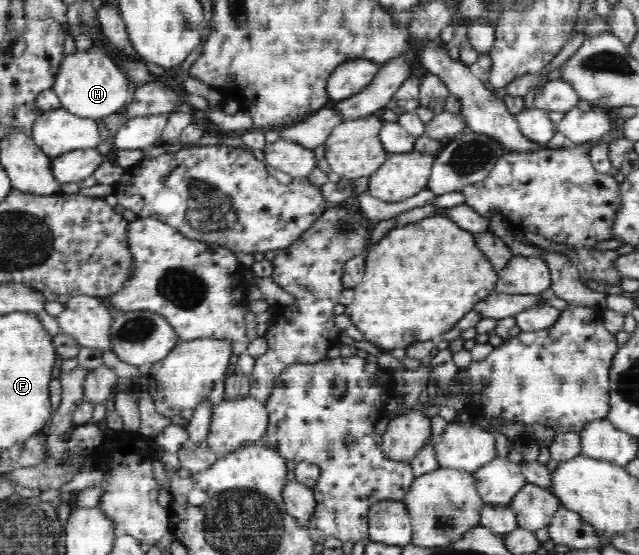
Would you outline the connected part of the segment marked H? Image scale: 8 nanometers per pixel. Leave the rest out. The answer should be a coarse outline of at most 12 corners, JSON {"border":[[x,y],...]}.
{"border":[[97,47],[63,56],[52,89],[64,109],[104,119],[129,81]]}

